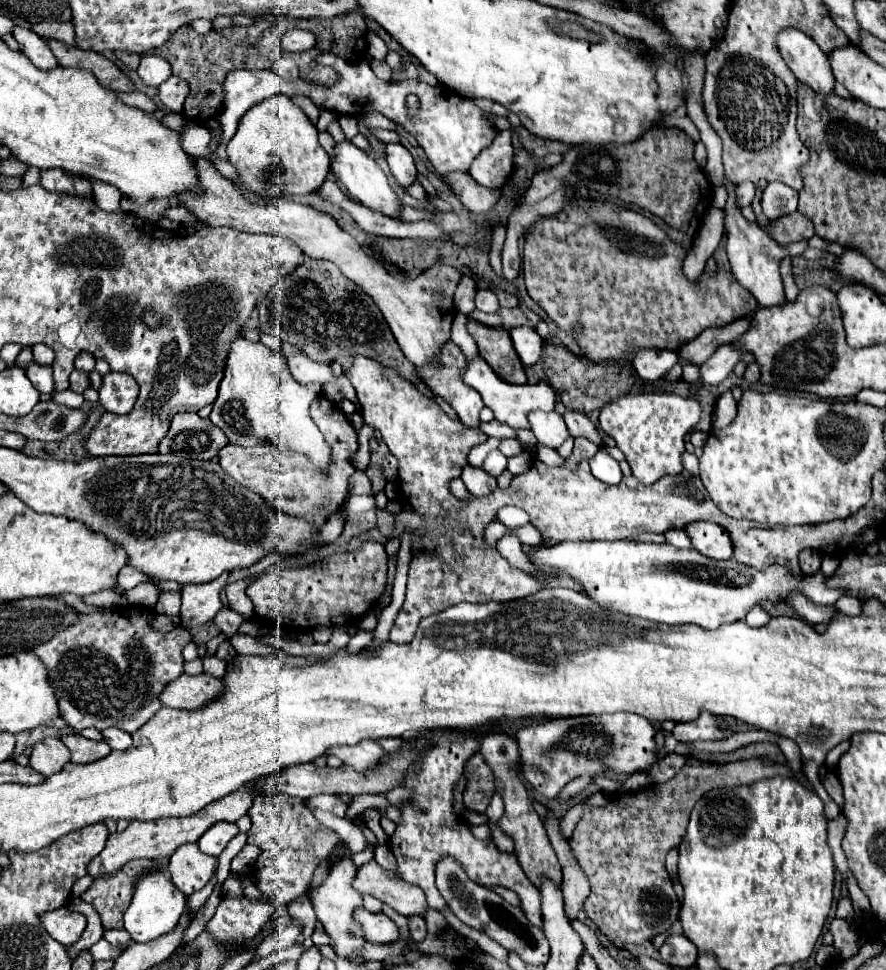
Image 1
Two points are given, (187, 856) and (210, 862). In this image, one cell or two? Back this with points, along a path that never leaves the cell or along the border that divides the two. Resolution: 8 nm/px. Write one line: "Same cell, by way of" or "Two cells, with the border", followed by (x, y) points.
Same cell, by way of (199, 865)

